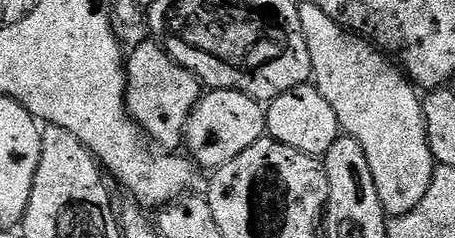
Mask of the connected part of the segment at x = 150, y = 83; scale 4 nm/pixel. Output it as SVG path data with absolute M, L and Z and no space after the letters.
M147 38L144 44L137 45L132 52L129 52L125 60L125 67L127 69L127 113L152 141L155 139L163 147L164 153L178 153L185 144L189 118L198 106L200 96L204 95L204 85L199 83L199 79L193 73L185 70L185 66L178 64L164 50L162 44L151 38Z

